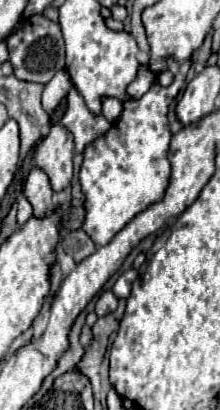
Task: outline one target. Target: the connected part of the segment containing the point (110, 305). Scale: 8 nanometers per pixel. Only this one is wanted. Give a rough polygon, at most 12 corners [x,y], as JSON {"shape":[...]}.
{"shape":[[111,290],[103,291],[96,302],[99,317],[115,311],[119,300]]}

